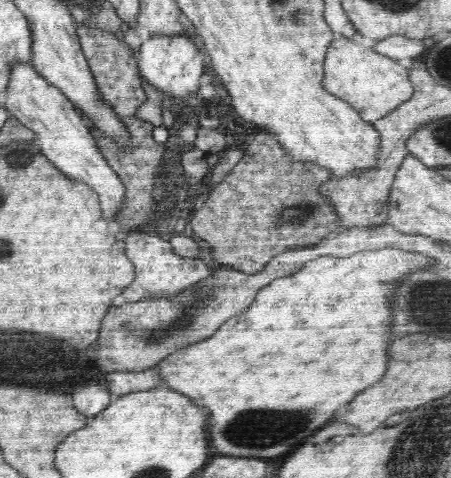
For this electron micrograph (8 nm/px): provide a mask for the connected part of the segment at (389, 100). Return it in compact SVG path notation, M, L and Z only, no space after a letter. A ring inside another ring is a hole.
M336 36L325 53L323 67L323 88L347 101L369 124L410 100L414 91L411 71L401 67L398 60L385 57L372 48L364 48L356 39Z

